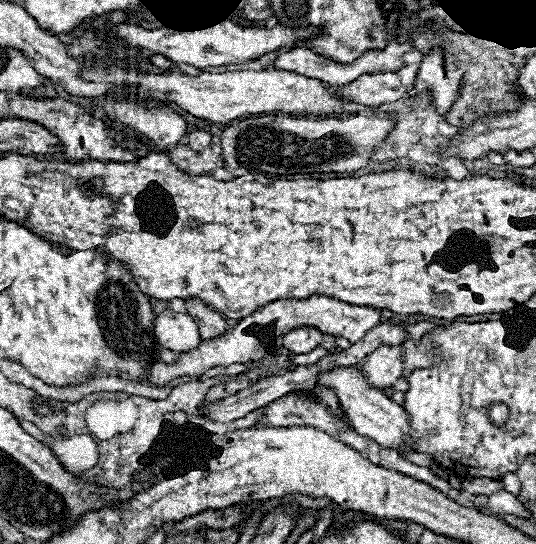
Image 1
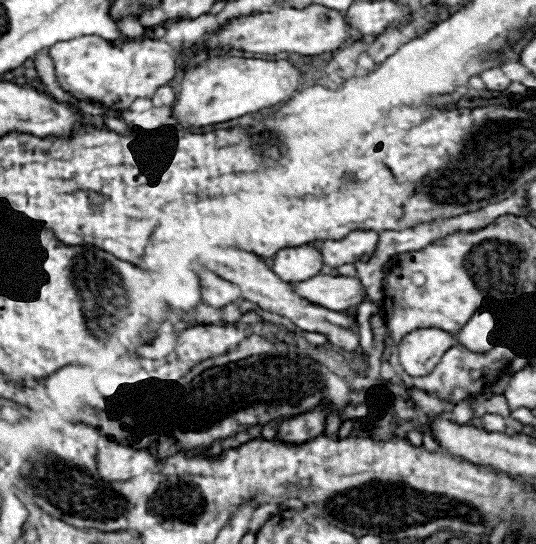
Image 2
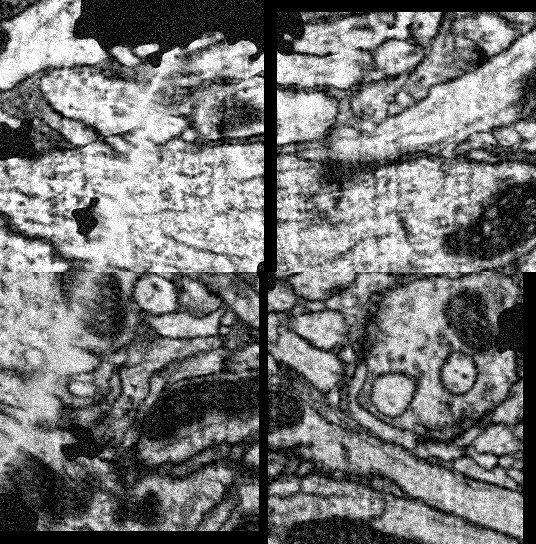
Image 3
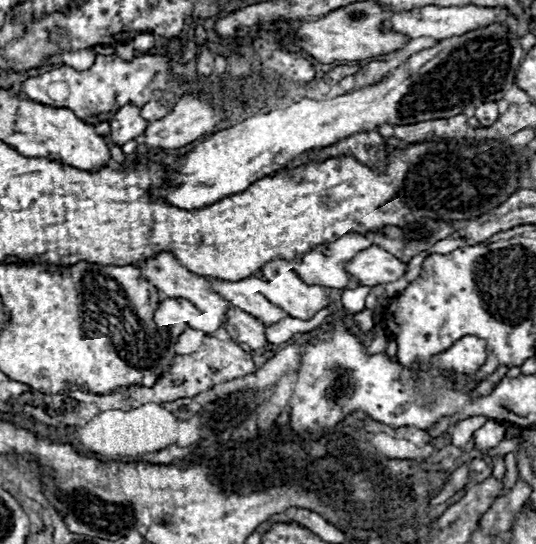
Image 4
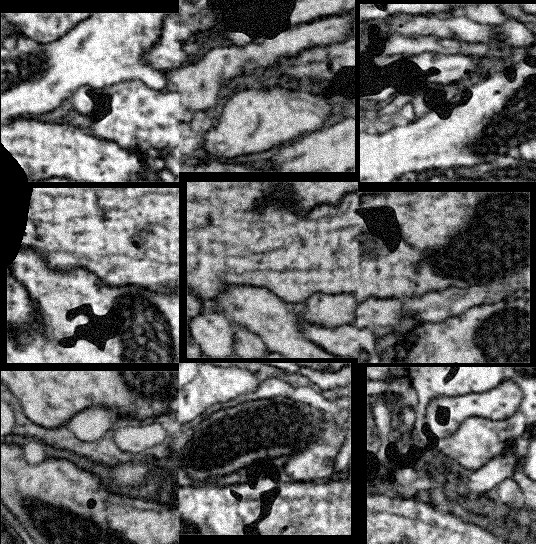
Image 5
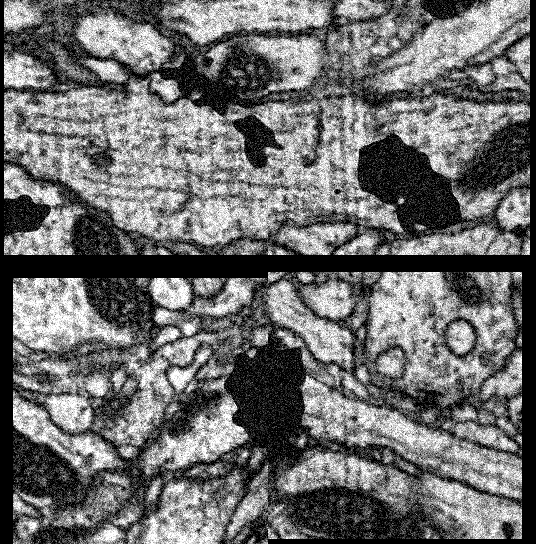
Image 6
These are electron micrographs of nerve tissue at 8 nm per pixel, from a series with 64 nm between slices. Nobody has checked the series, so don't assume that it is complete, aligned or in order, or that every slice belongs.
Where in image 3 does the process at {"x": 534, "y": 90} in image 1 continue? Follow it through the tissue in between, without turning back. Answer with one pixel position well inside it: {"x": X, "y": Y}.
{"x": 493, "y": 34}

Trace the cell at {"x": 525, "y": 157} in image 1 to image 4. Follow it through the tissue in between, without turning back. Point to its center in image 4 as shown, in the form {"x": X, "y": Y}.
{"x": 487, "y": 113}

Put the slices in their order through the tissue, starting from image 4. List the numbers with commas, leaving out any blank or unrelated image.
4, 5, 2, 3, 6, 1

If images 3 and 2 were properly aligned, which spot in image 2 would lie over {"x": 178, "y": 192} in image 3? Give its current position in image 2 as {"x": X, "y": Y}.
{"x": 168, "y": 180}

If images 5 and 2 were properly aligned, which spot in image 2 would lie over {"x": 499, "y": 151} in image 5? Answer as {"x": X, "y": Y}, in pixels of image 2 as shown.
{"x": 467, "y": 84}

